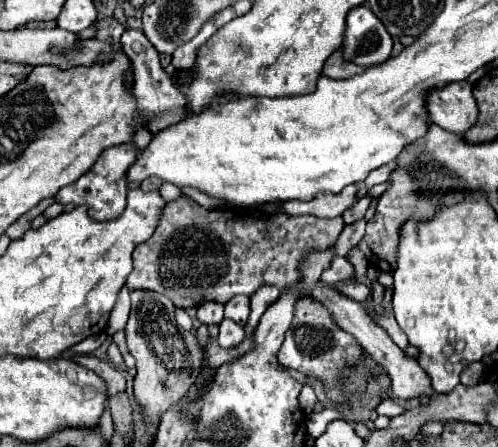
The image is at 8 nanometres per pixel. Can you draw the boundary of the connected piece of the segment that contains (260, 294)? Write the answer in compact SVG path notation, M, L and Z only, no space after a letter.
M272 286L260 288L260 290L250 298L250 300L252 300L252 304L250 304L252 312L250 312L250 320L248 320L248 324L246 324L246 336L252 336L252 334L254 334L254 328L258 326L258 320L262 318L262 314L264 314L266 308L268 308L270 304L274 304L278 298L280 298L280 292L278 292L276 288L272 288Z

